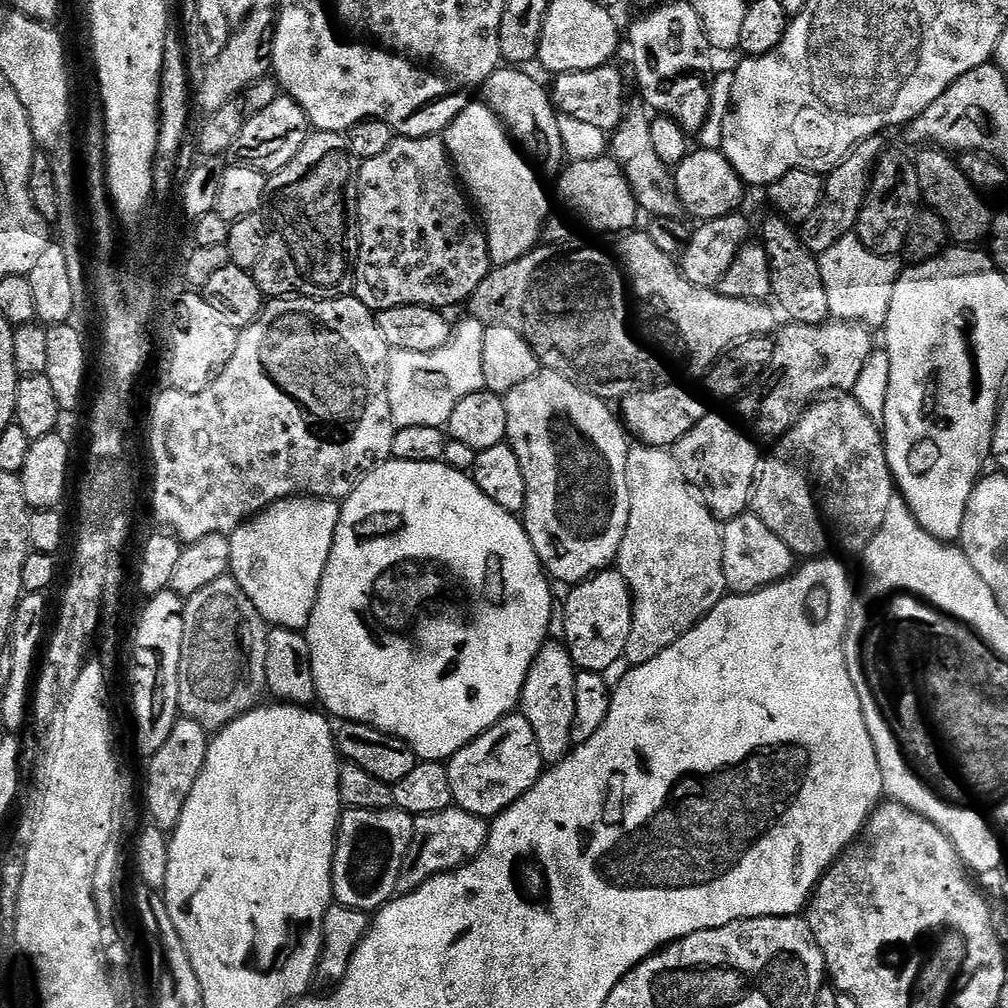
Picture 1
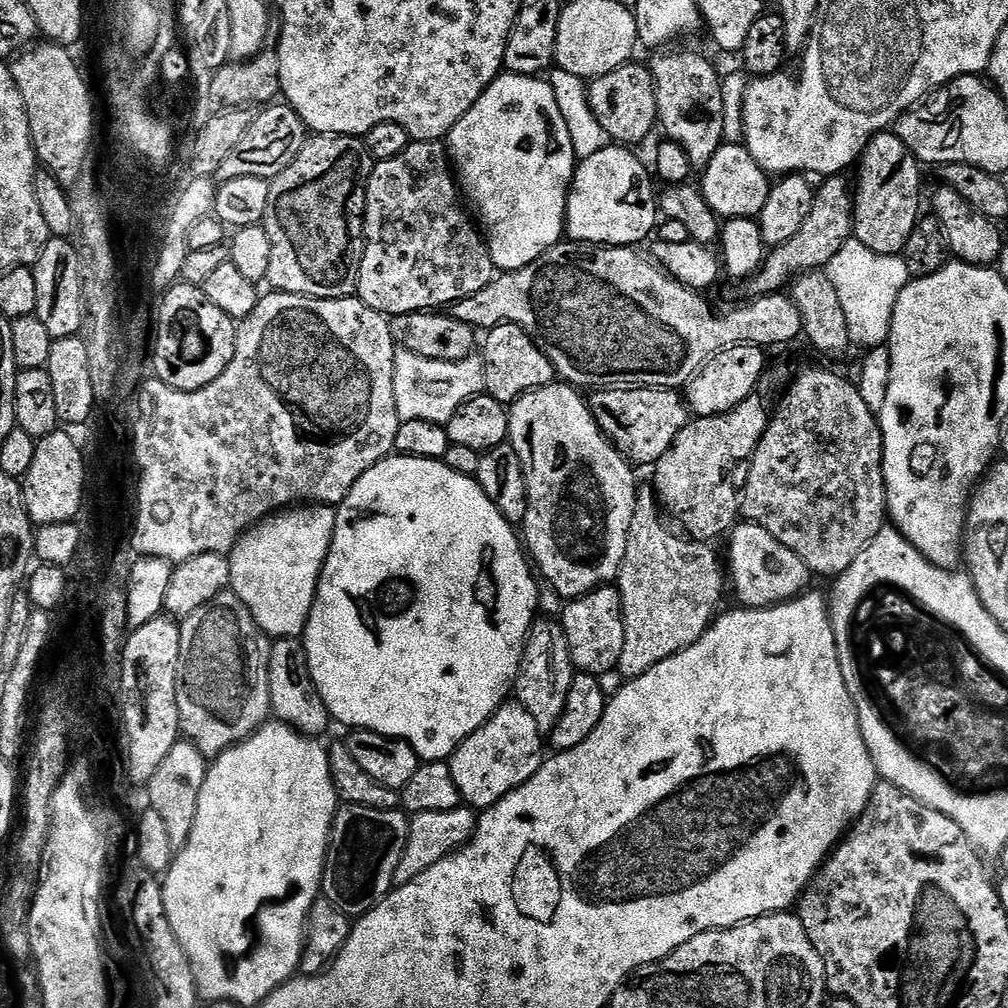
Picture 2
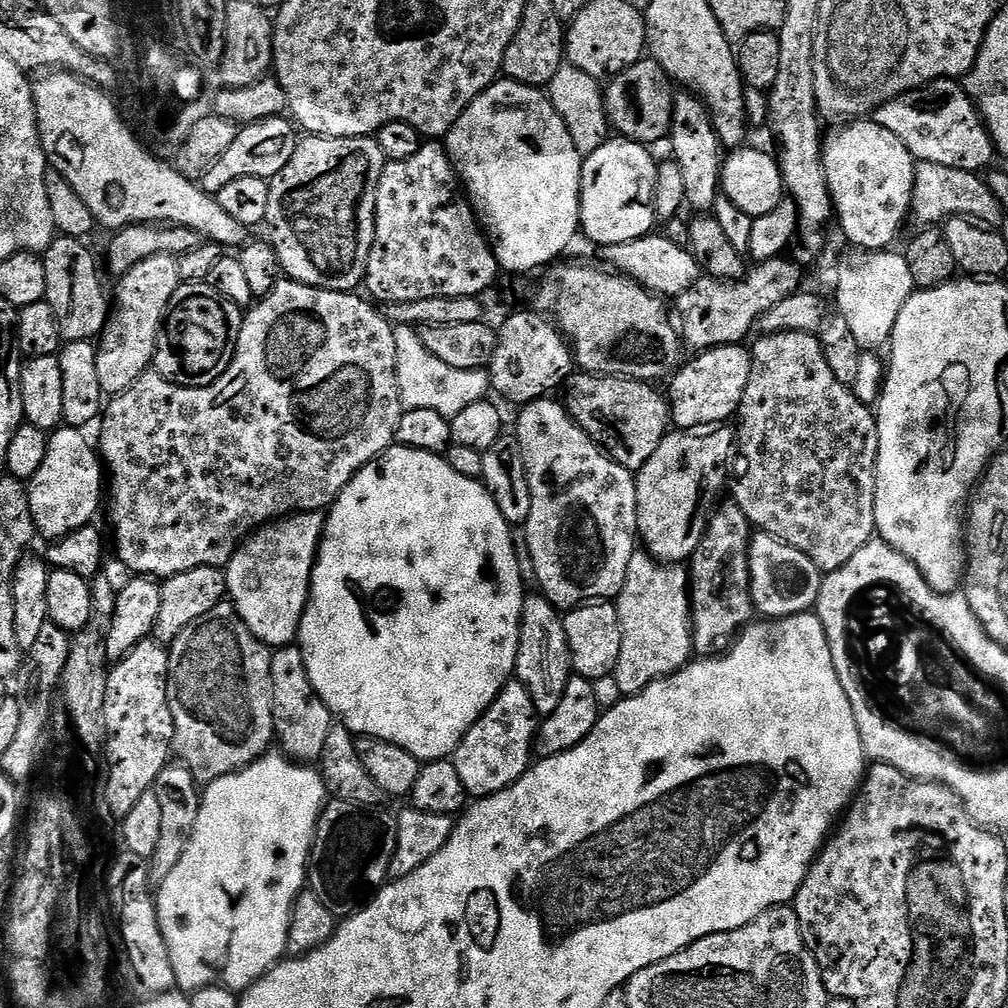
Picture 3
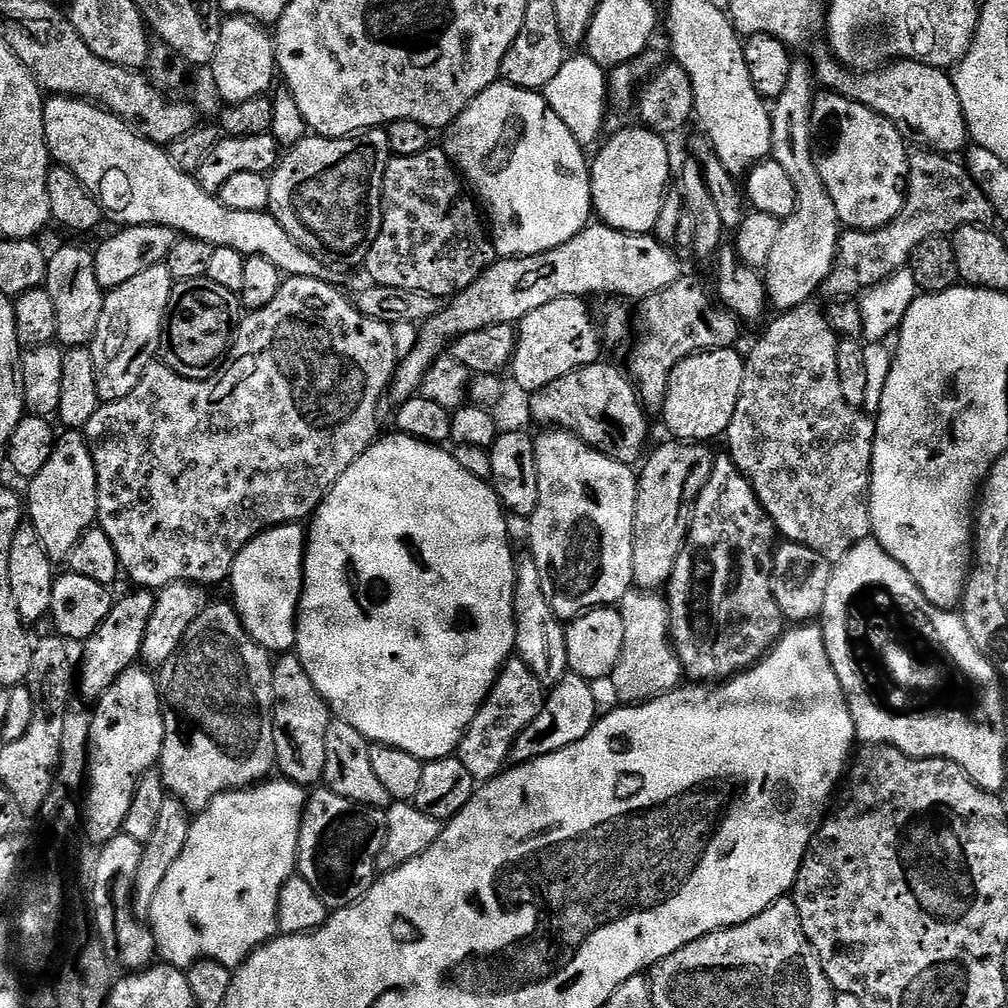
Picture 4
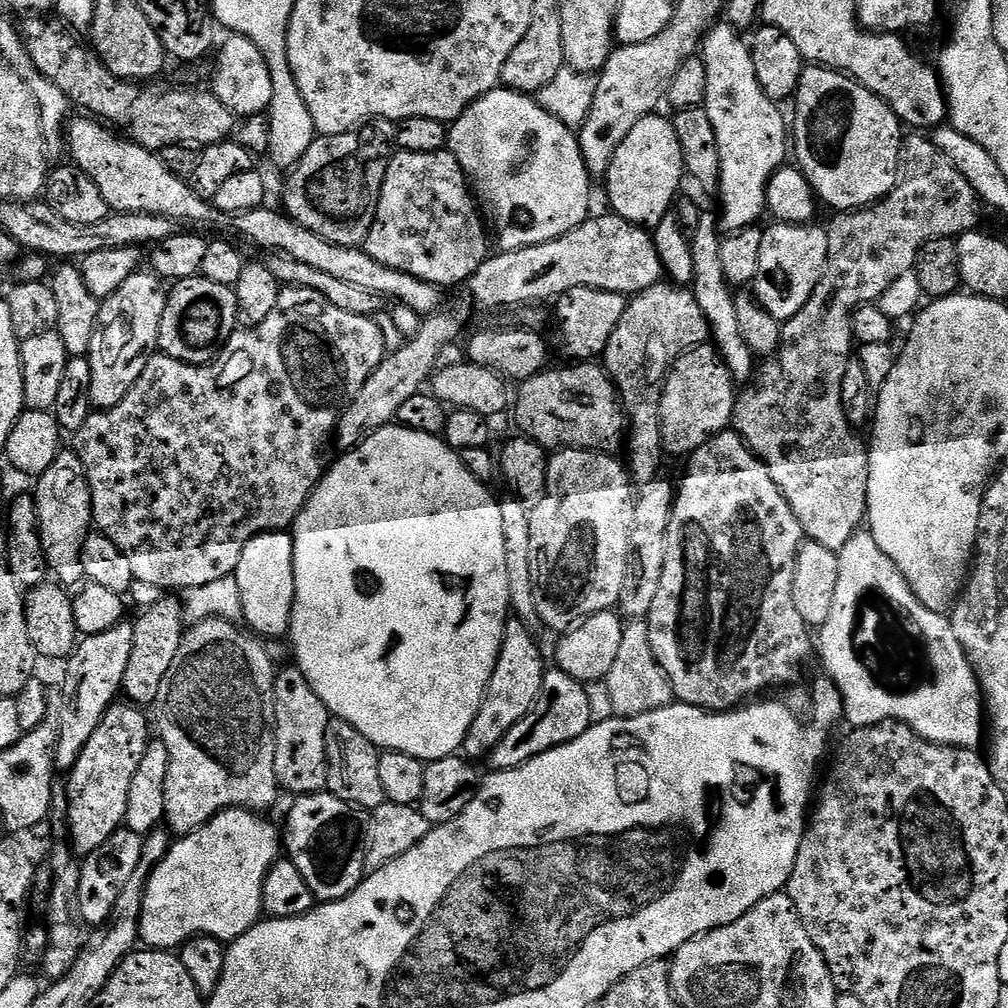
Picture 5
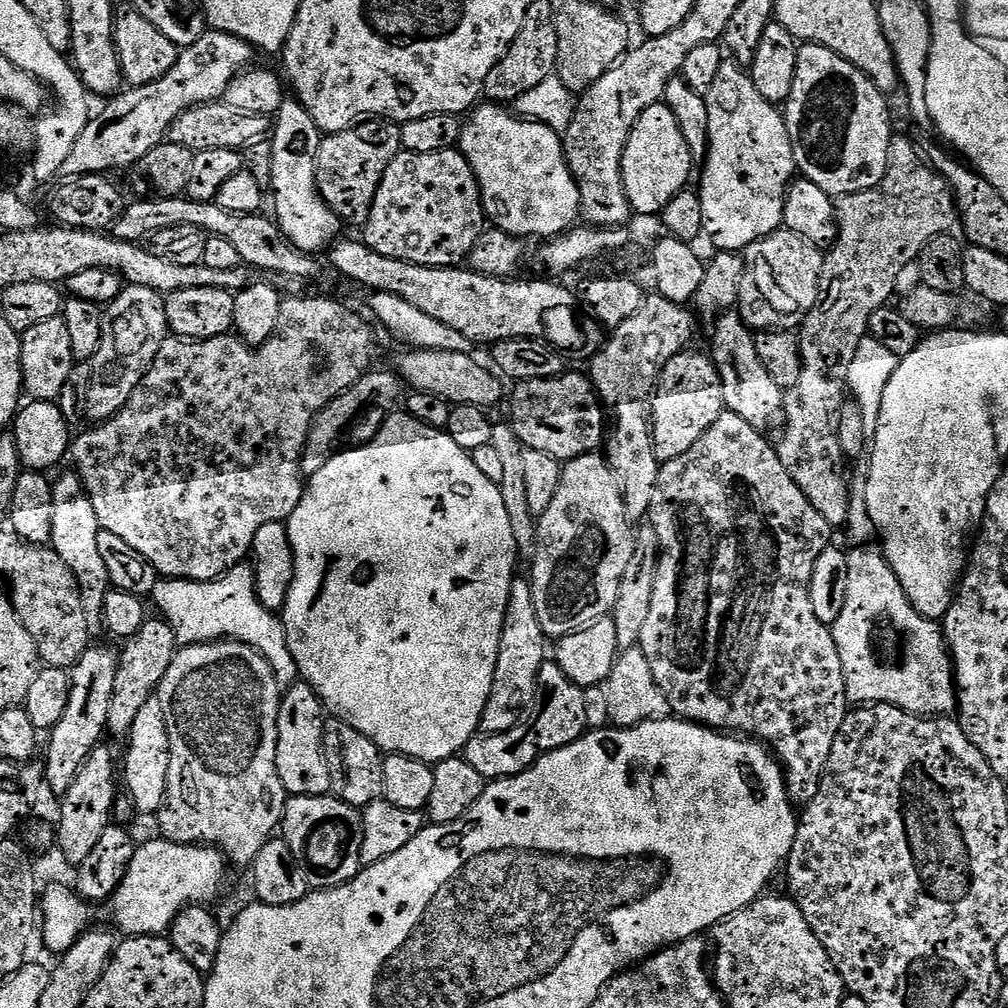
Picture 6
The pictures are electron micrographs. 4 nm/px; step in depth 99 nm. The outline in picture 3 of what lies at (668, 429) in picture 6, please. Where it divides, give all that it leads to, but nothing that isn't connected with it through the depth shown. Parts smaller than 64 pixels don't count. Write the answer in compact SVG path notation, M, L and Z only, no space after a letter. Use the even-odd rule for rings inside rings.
M727 344L710 348L691 357L693 360L683 365L675 376L671 377L666 388L668 407L672 409L672 424L680 430L704 430L709 426L720 426L735 417L740 410L742 394L746 394L746 382L750 382L752 354L744 344Z

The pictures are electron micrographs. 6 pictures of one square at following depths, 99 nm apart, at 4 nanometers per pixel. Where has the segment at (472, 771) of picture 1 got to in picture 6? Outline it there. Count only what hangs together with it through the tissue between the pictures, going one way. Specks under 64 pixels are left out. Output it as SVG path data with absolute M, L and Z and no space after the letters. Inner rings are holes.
M513 579L510 598L506 606L506 618L502 626L494 682L490 690L490 698L484 707L482 724L485 729L503 729L521 715L522 709L525 707L524 700L531 701L536 695L538 670L542 670L547 657L544 655L547 652L549 655L550 644L542 630L542 622L538 622L538 614L534 610L532 585L527 579ZM520 707L522 707L521 712Z

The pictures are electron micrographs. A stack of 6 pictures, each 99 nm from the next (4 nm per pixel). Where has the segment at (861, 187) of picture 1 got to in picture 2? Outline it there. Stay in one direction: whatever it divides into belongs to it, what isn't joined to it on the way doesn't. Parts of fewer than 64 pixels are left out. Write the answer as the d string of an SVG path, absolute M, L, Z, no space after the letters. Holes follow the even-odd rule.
M844 174L829 176L821 179L819 183L815 189L810 214L807 215L806 222L802 222L802 227L798 229L798 234L794 234L794 238L790 238L790 242L771 249L765 255L762 266L747 280L746 288L748 288L749 293L747 295L749 297L775 296L777 293L783 293L791 285L792 281L802 275L803 272L827 269L828 263L834 258L834 254L838 254L838 250L842 250L842 246L846 246L846 242L853 239L852 210L854 207L854 188L850 183L849 177Z

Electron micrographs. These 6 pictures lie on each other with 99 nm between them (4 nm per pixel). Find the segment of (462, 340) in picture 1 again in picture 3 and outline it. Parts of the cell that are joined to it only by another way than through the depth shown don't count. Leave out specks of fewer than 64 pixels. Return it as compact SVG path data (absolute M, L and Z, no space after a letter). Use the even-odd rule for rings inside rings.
M395 325L393 332L395 372L399 378L400 400L404 403L405 409L438 410L438 414L451 418L466 410L466 406L474 406L474 402L489 395L490 381L487 371L454 370L446 366L446 362L440 362L422 346L419 331L413 325Z

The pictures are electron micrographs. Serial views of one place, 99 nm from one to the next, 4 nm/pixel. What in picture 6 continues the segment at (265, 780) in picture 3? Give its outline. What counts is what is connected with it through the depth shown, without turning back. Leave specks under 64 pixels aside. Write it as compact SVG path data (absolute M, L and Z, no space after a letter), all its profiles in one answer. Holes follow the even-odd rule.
M155 839L137 847L125 876L106 904L115 927L124 931L125 937L164 936L183 908L191 904L211 905L211 900L219 898L224 884L226 861L217 849Z

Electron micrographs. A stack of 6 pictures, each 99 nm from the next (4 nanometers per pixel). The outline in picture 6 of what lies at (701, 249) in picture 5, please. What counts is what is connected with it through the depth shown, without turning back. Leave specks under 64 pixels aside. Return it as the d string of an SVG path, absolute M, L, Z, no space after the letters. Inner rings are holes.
M736 310L725 312L715 324L710 355L722 382L725 409L738 414L738 418L746 418L750 426L765 434L771 433L771 428L783 429L786 419L786 392L778 386L778 382L774 382L774 378L770 378L766 366L762 366L753 329L749 328Z

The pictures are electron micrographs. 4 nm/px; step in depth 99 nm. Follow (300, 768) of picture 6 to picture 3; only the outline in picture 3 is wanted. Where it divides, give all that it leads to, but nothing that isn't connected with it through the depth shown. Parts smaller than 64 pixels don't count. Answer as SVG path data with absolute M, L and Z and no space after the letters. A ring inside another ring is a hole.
M298 646L277 648L272 653L270 662L270 682L274 690L274 737L280 744L279 751L297 764L315 765L322 750L326 750L326 738L330 735L334 723L332 711L318 698L306 674L306 658Z

